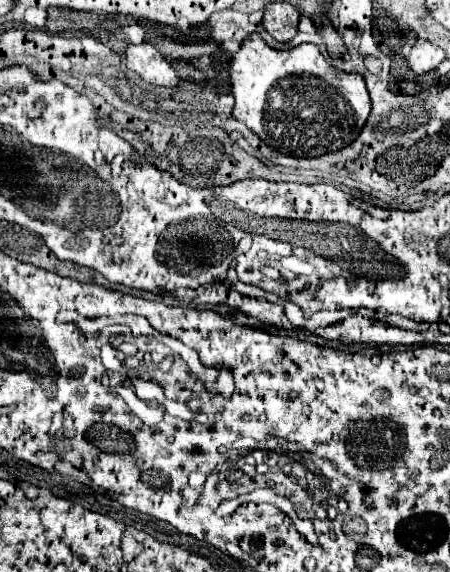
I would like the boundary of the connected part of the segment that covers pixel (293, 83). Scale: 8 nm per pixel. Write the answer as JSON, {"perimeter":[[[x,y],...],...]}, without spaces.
{"perimeter":[[[249,34],[243,40],[241,50],[233,56],[229,72],[231,90],[235,96],[233,116],[251,128],[267,146],[285,156],[317,158],[337,152],[359,138],[359,132],[367,122],[367,114],[371,114],[371,98],[363,76],[333,68],[315,44],[299,44],[289,50],[275,50],[269,48],[259,34]]]}

